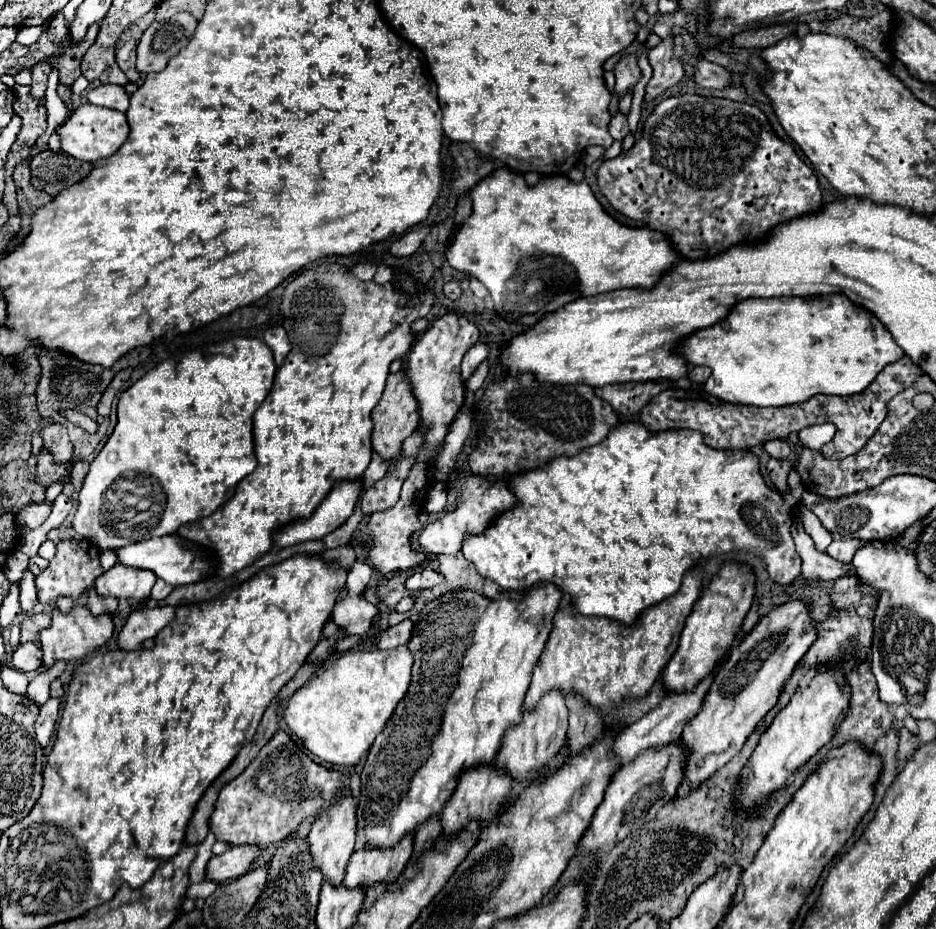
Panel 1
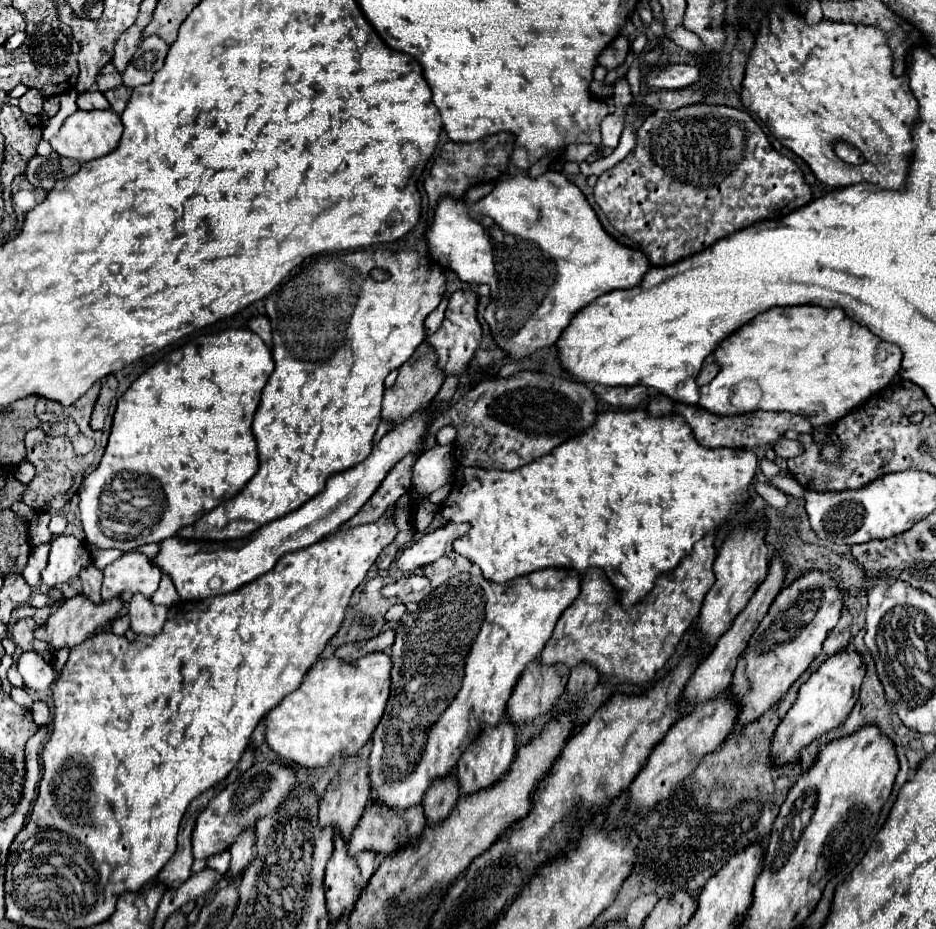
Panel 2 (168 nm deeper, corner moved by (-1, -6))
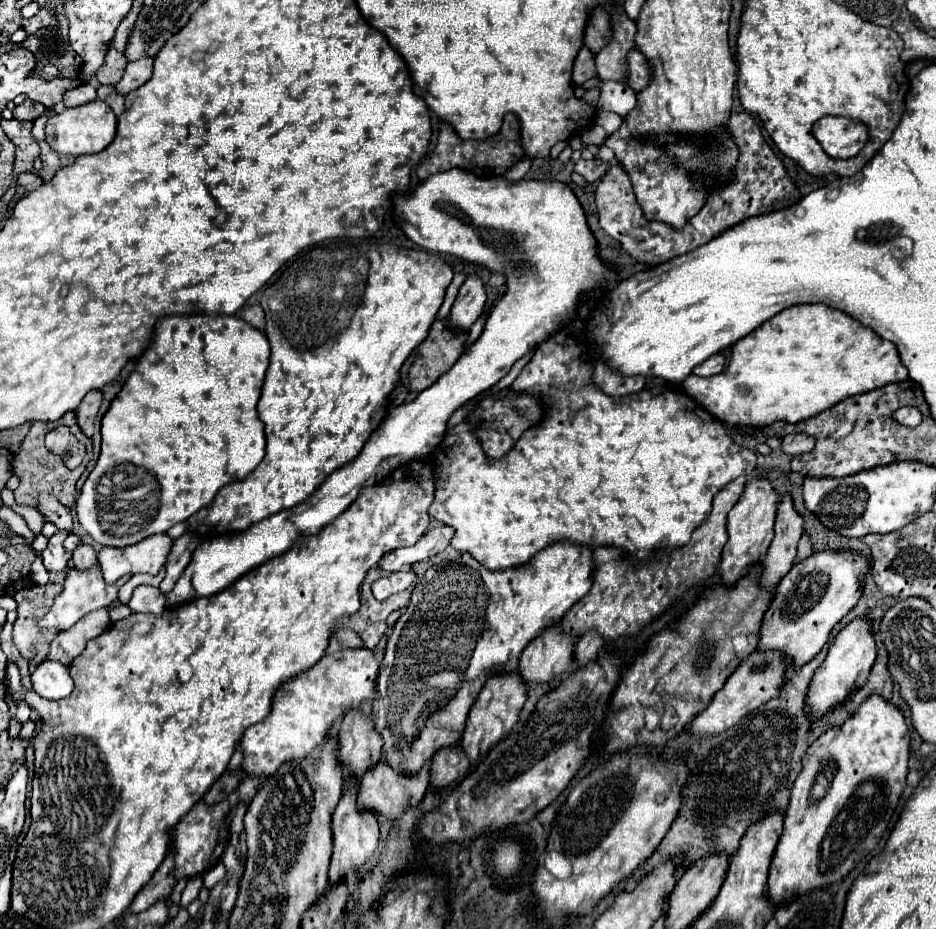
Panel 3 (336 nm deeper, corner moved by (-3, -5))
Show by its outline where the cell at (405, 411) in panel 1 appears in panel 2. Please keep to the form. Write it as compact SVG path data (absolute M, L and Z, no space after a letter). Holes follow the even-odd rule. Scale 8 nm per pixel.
M422 341L422 345L414 351L414 355L398 369L398 379L392 389L386 389L384 401L382 401L382 417L392 419L392 425L400 419L410 417L414 411L424 409L440 391L444 383L444 371L438 369L438 355L432 349L428 341Z

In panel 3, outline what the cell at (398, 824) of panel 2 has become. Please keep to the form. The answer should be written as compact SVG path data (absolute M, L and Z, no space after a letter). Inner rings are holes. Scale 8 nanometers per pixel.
M380 760L360 780L360 788L358 788L358 812L370 810L376 816L386 816L388 820L398 820L406 812L406 808L418 806L422 802L426 790L430 788L428 768L430 768L430 762L416 776L400 776L384 760Z

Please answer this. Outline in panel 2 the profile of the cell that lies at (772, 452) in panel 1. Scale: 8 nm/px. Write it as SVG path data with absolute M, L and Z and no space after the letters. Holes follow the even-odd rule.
M780 439L780 441L774 445L774 451L776 451L778 457L790 459L790 457L798 457L798 455L804 451L804 447L802 447L802 443L798 443L798 441Z

